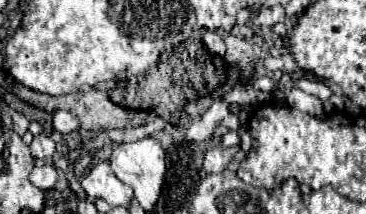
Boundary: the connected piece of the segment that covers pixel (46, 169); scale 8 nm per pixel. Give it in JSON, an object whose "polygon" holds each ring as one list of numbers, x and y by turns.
{"polygon":[[50,163,38,165,38,167,34,167,34,169,30,171,28,179,30,179,30,183,34,183,38,189,46,191,46,189,52,189,54,183,58,181,58,171,56,171]]}

